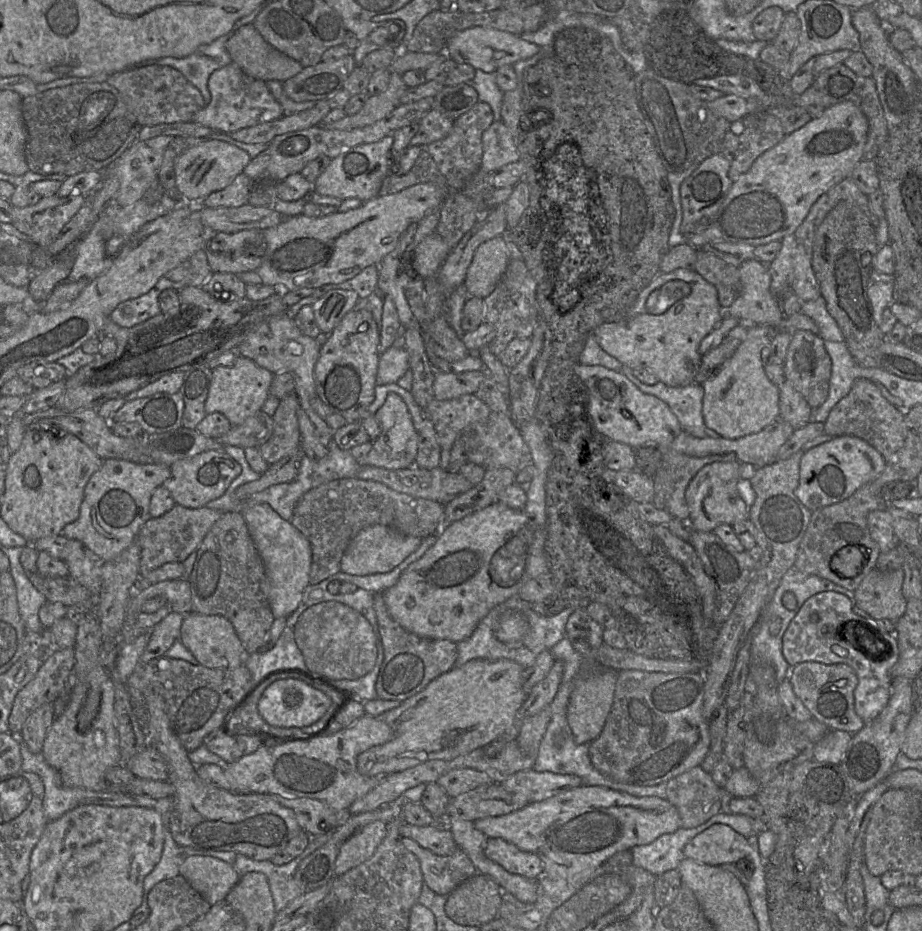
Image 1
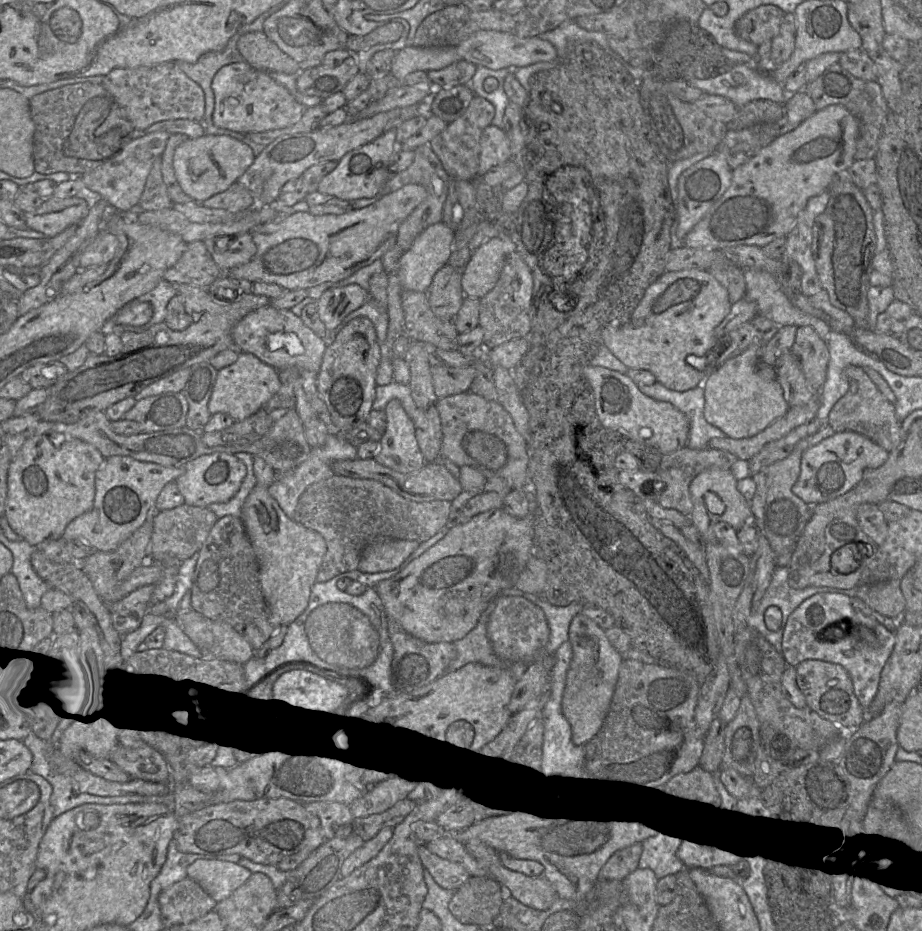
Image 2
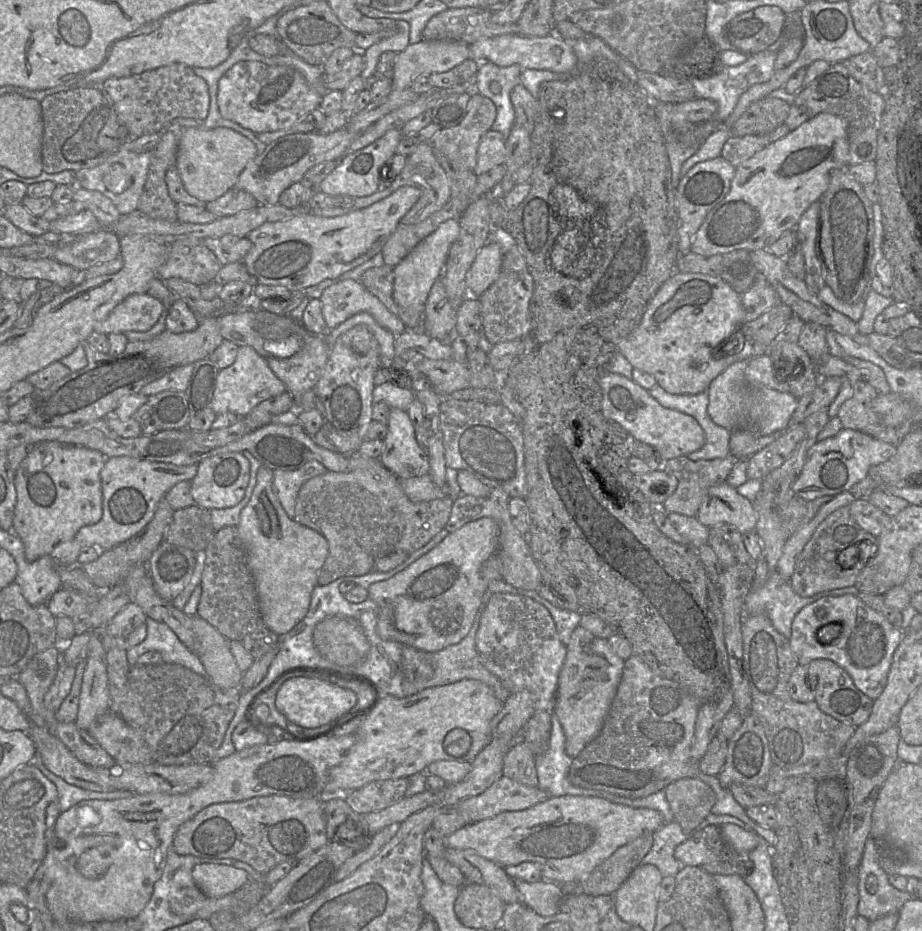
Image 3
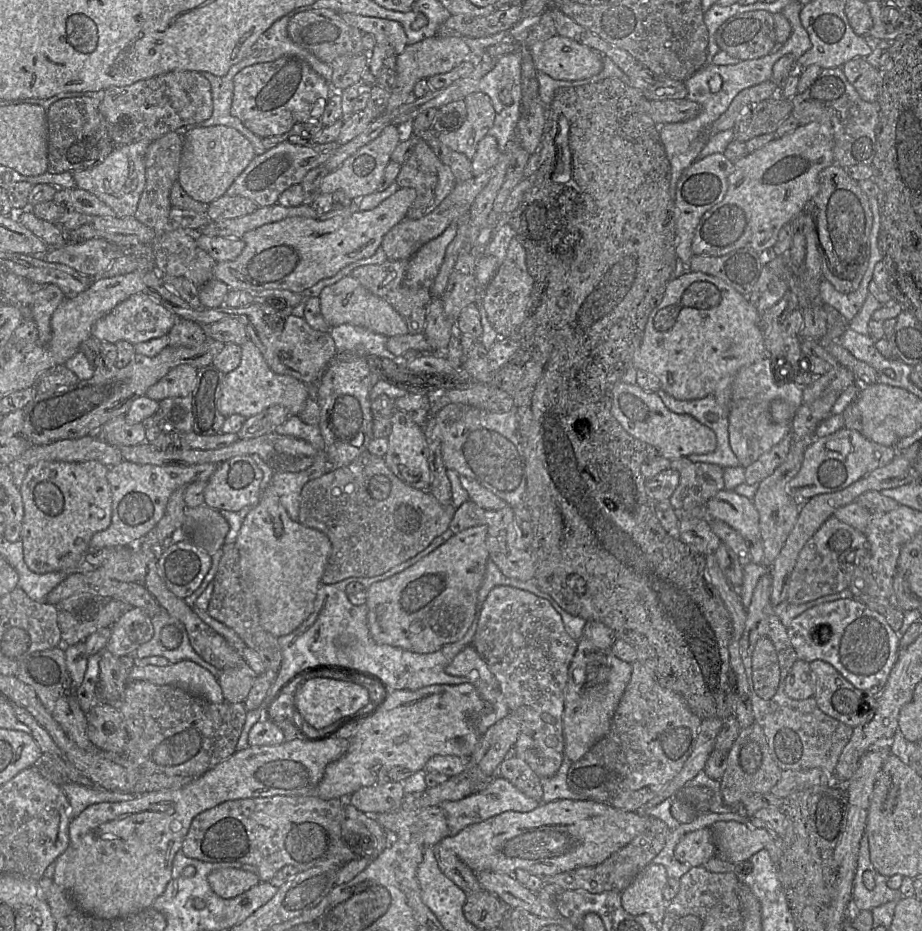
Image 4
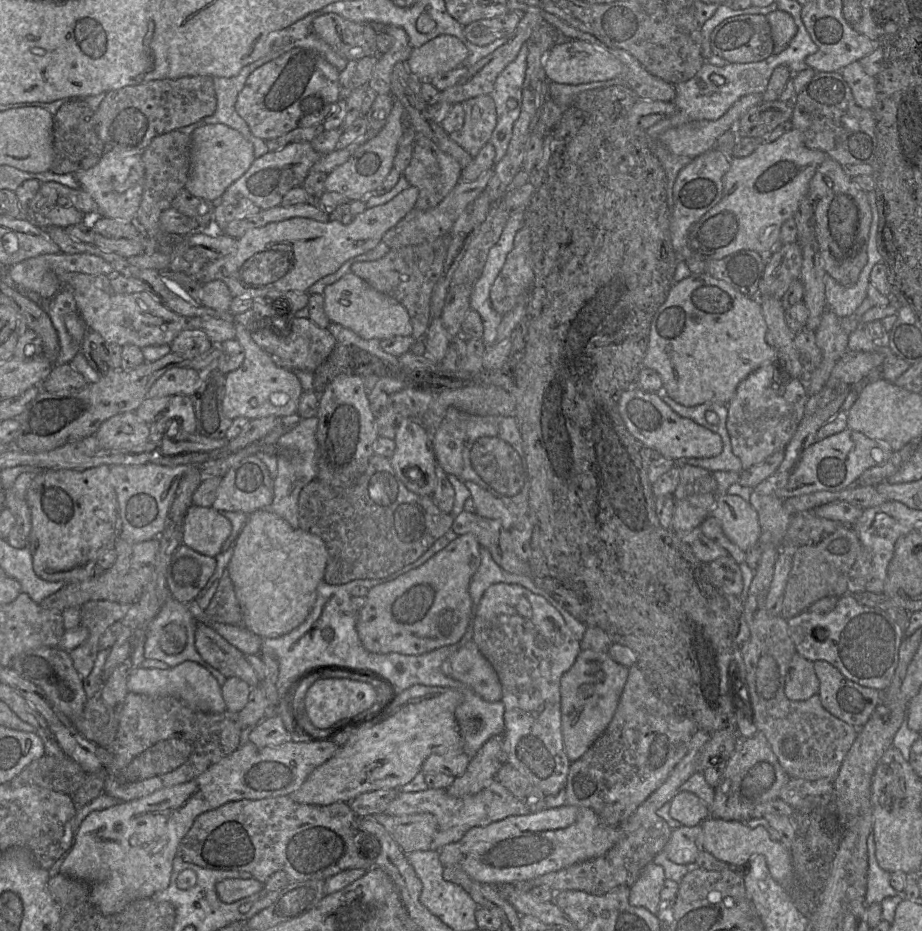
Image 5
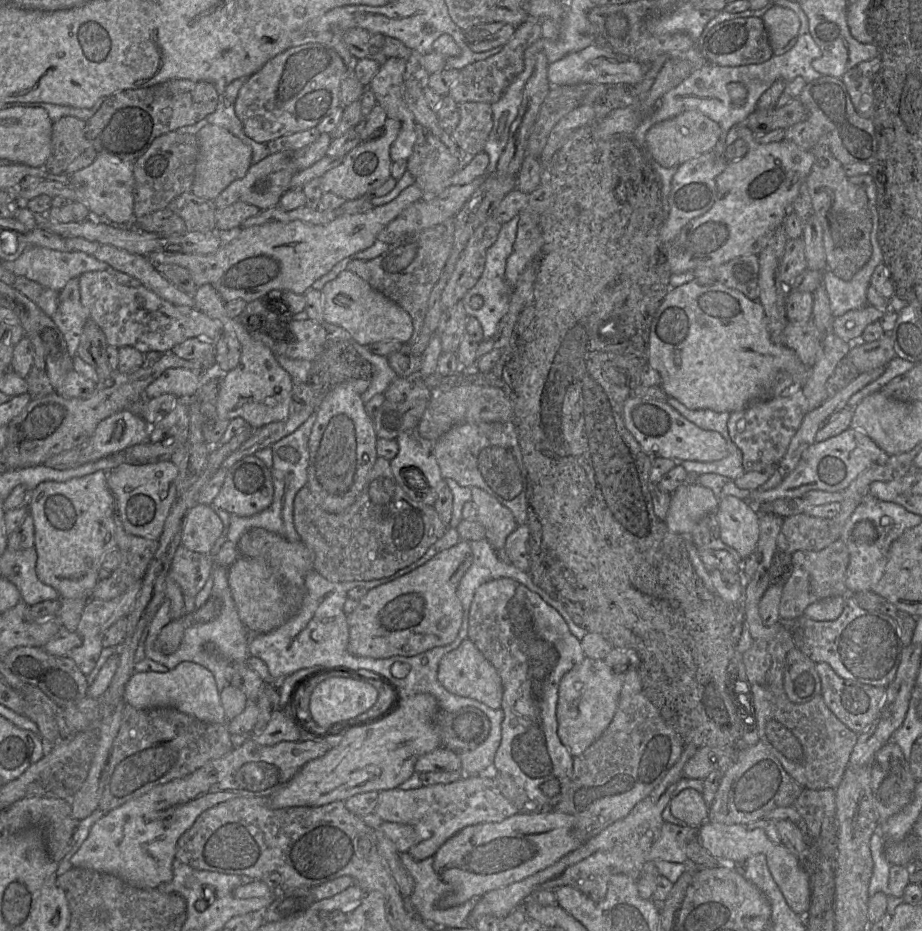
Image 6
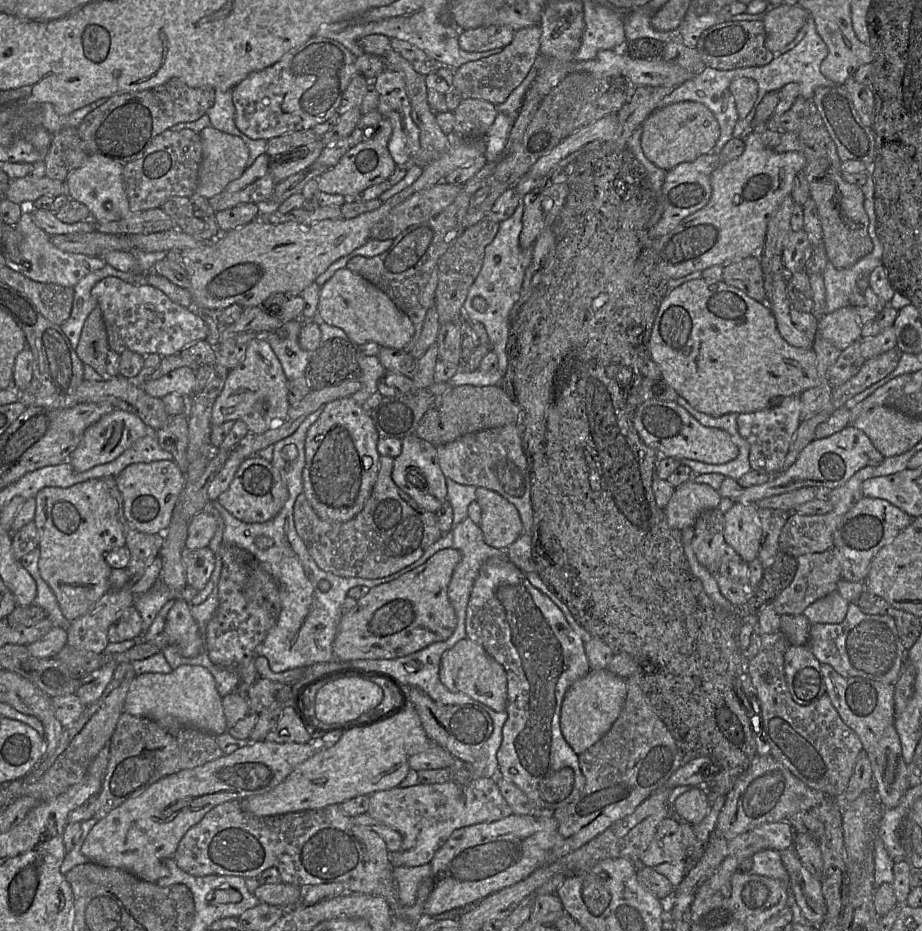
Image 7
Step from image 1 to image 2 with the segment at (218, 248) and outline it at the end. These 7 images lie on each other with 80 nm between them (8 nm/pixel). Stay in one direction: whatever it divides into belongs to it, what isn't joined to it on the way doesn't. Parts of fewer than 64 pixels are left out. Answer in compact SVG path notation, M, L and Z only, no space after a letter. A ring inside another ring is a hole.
M250 233L229 236L235 236L235 240L226 251L221 253L215 249L218 238L208 238L203 241L214 262L222 272L248 263L257 251Z

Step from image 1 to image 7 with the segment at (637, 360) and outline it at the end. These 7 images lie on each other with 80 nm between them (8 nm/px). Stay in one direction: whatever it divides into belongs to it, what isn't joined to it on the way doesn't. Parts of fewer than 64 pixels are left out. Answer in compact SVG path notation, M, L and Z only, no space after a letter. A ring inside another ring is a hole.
M694 279L671 289L662 300L655 318L649 340L649 358L660 368L663 380L694 409L714 417L729 413L750 413L779 406L786 398L801 395L802 392L819 384L817 357L813 348L801 349L788 344L780 335L775 316L766 302L758 302L736 287L726 284L722 279Z

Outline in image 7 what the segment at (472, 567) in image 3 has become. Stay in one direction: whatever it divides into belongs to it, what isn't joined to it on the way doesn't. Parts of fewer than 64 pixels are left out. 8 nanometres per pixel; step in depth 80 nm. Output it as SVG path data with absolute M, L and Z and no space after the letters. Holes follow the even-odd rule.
M455 548L434 554L425 564L401 577L370 588L350 611L343 613L333 642L333 653L343 661L393 659L417 652L434 642L447 640L455 631L457 617L448 597L448 586L461 559Z

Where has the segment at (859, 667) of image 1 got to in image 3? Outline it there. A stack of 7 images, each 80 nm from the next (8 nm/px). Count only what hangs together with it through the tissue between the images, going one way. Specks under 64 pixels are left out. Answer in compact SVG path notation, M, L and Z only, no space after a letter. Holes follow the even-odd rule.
M845 594L822 597L804 606L793 618L788 641L799 665L808 665L815 659L829 659L847 672L860 691L875 700L885 687L893 654L903 633L904 631L892 626L885 617L868 607L855 595Z

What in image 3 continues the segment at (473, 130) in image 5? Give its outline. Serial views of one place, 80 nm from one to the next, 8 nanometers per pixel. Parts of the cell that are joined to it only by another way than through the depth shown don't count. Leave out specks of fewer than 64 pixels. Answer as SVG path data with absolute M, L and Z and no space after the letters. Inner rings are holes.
M471 92L464 119L456 126L439 130L427 142L431 147L445 155L453 165L473 171L477 163L477 151L481 138L491 129L496 118L496 107L493 102L478 92Z

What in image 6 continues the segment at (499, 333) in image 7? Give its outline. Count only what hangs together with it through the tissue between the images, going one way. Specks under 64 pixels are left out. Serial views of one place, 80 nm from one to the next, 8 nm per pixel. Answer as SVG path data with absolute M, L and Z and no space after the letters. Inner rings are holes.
M519 214L501 225L496 241L486 252L485 266L480 278L476 284L468 290L463 298L463 305L466 314L467 316L475 317L480 322L483 329L484 340L488 340L493 337L498 324L509 309L513 287L511 287L505 279L505 269L507 259L513 250L518 222ZM475 295L480 295L484 301L482 308L478 310L475 310L470 306L470 299Z

